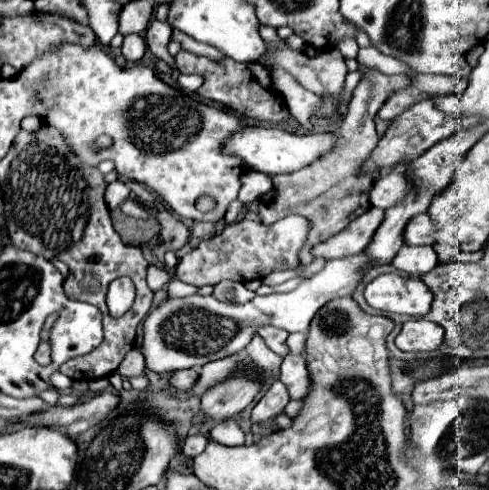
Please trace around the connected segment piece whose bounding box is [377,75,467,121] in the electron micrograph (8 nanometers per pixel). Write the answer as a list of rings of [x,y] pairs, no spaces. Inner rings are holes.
[[[417,75],[411,77],[411,85],[395,91],[389,101],[383,103],[379,109],[379,117],[385,121],[391,121],[397,117],[405,107],[427,99],[435,93],[451,93],[451,95],[461,95],[467,89],[467,81],[461,77],[445,77],[445,75]]]

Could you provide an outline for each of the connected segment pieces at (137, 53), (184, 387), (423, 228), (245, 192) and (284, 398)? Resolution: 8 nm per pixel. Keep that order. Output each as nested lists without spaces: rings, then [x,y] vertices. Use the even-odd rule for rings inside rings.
[[[139,35],[125,37],[125,41],[123,41],[123,57],[125,57],[125,61],[137,63],[137,61],[143,59],[145,51],[147,51],[147,45]]]
[[[181,369],[181,371],[175,371],[173,377],[171,377],[171,385],[181,389],[181,391],[189,391],[199,379],[199,371],[197,369]]]
[[[419,213],[409,219],[403,231],[405,245],[433,245],[433,223],[427,213]]]
[[[247,171],[241,175],[241,191],[239,191],[239,201],[241,203],[251,203],[257,201],[261,195],[265,195],[271,189],[271,177],[259,171]]]
[[[273,381],[273,385],[267,389],[267,393],[253,407],[251,421],[261,423],[261,421],[267,421],[267,419],[273,419],[277,413],[283,411],[287,401],[289,401],[287,387],[281,381]]]

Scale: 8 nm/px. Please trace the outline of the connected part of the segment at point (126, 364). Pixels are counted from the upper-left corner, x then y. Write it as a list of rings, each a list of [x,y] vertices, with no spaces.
[[[134,347],[122,361],[122,376],[130,377],[130,374],[135,376],[145,375],[146,365],[145,359],[138,347]]]

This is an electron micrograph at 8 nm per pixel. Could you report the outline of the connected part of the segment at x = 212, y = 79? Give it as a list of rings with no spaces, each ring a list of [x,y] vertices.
[[[179,51],[177,67],[181,73],[195,73],[205,79],[203,85],[197,89],[199,97],[221,103],[221,105],[237,111],[245,119],[253,119],[259,123],[273,123],[273,125],[291,119],[291,113],[289,113],[283,97],[273,87],[269,69],[265,65],[261,65],[259,61],[237,63],[231,57],[223,57],[221,61],[213,61],[209,57],[201,57],[201,55],[195,55],[189,51]]]

